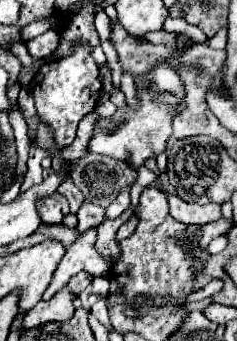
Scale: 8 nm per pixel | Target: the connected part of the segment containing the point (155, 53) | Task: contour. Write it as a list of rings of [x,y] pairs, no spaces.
[[[119,23],[111,25],[111,39],[119,53],[119,63],[123,71],[129,71],[133,77],[141,77],[141,73],[145,73],[145,69],[149,69],[153,61],[161,61],[161,57],[171,57],[171,47],[151,45],[129,37],[129,33],[125,33],[123,25]]]

